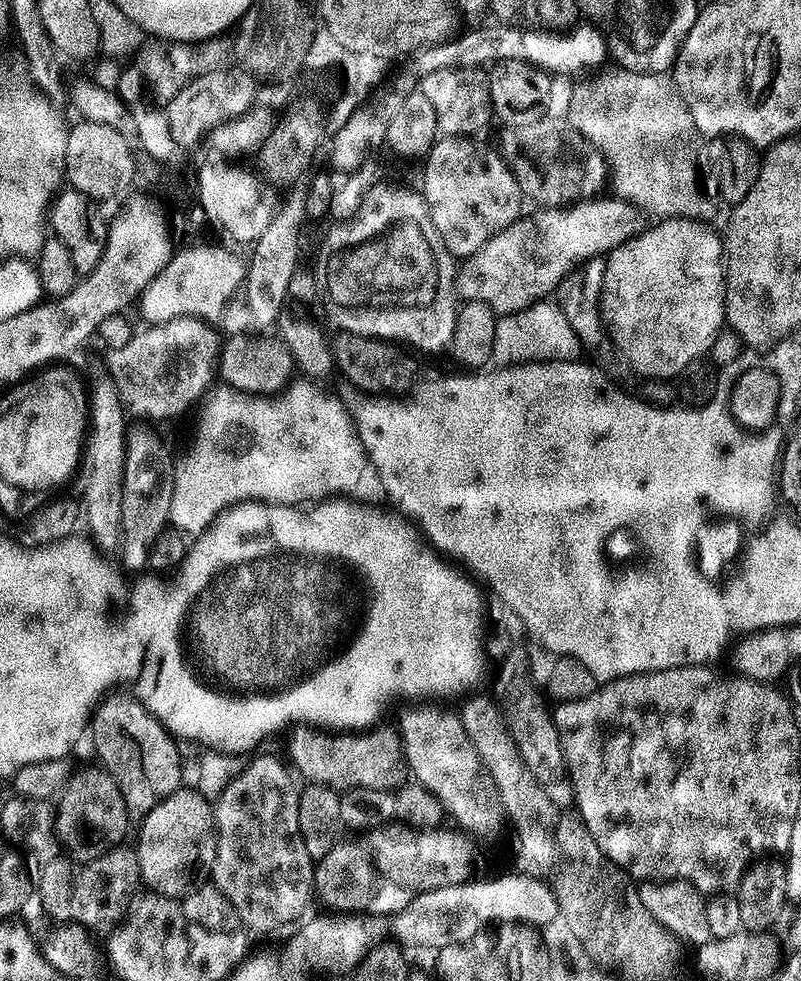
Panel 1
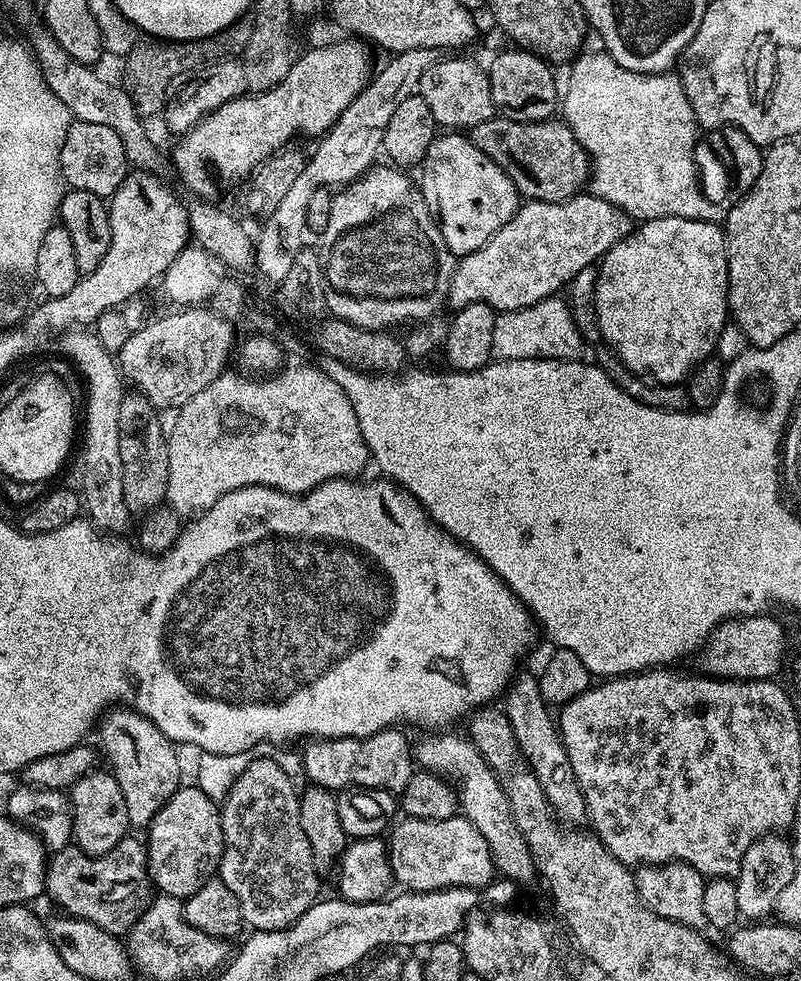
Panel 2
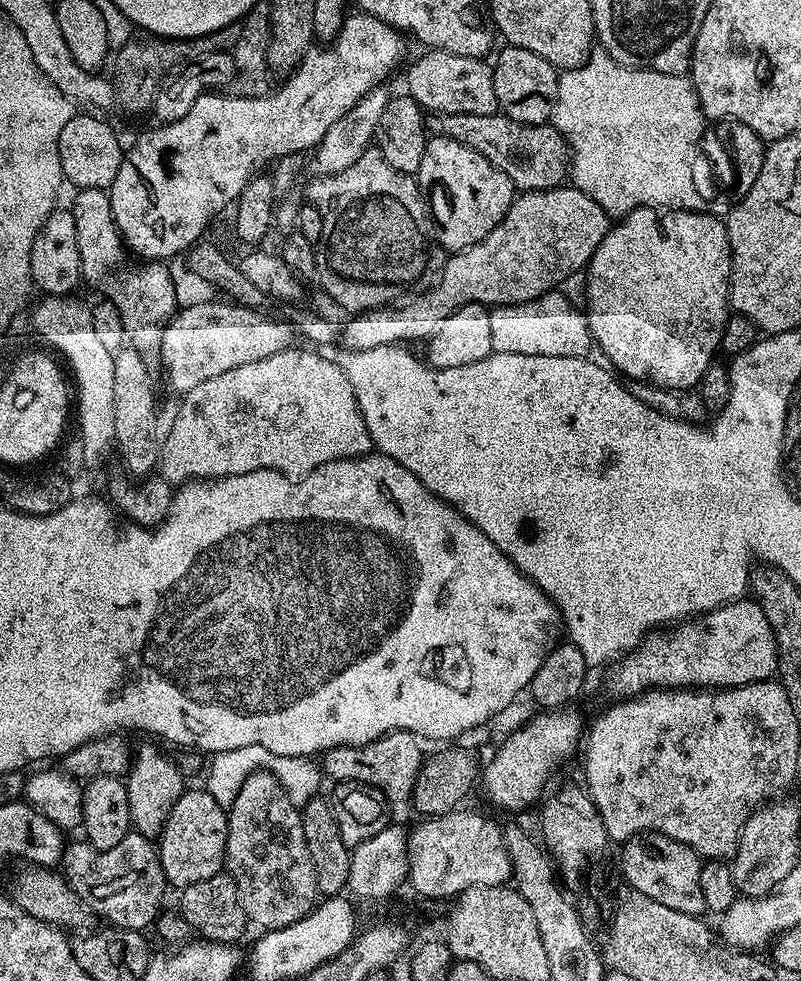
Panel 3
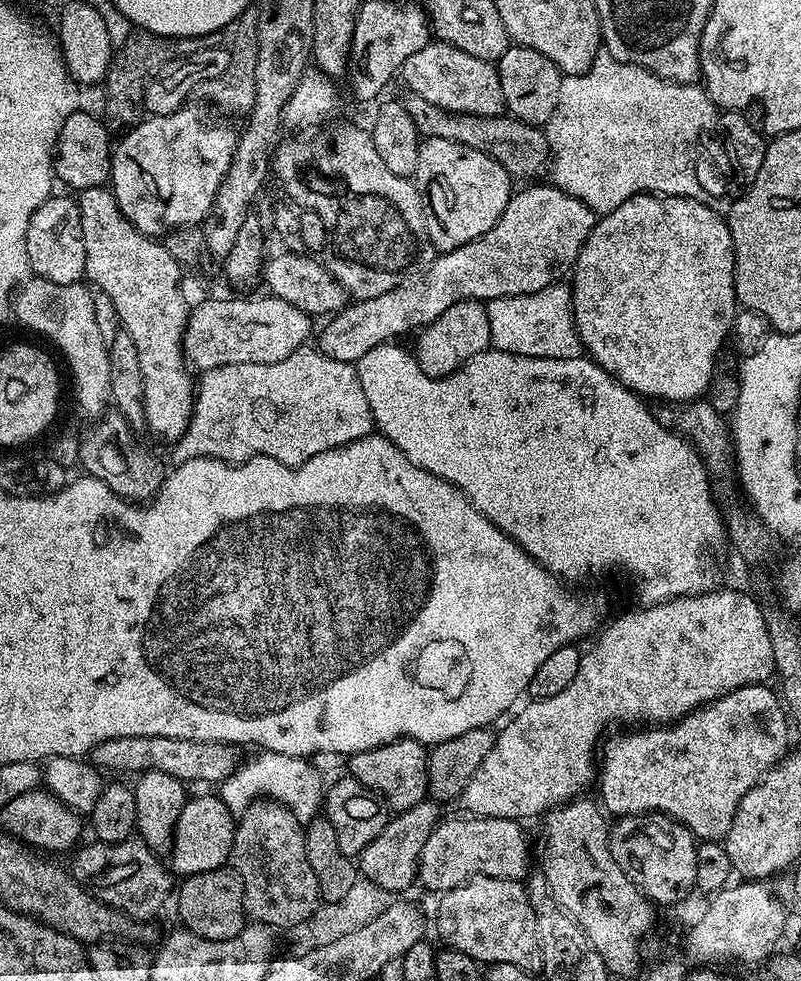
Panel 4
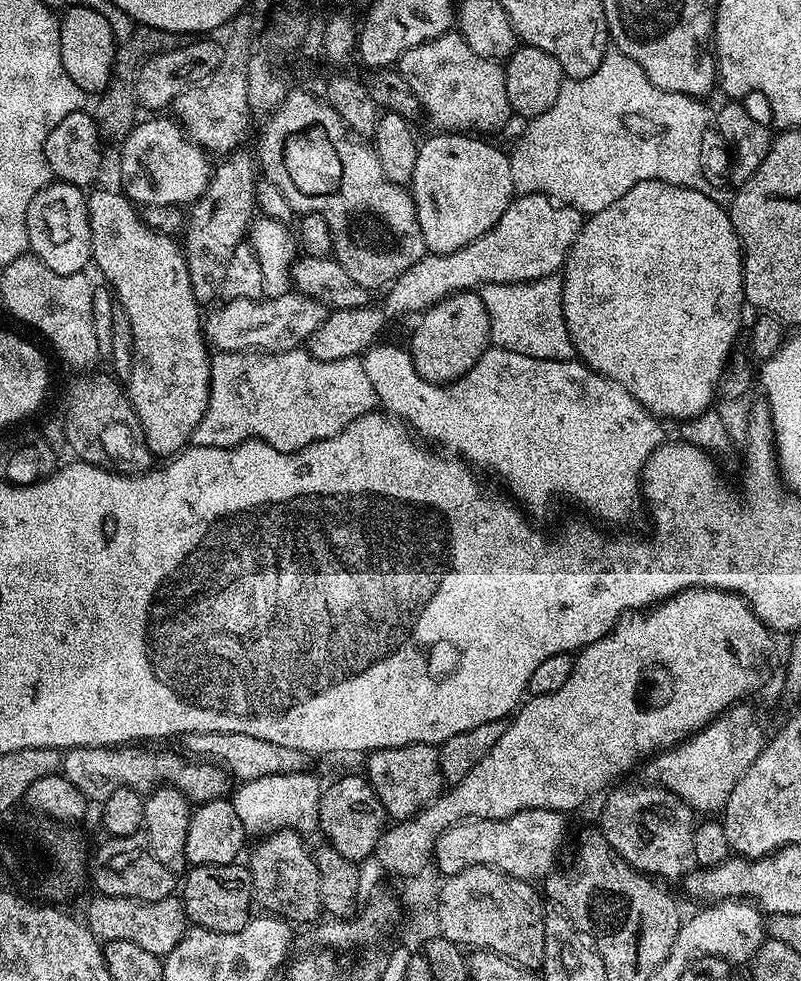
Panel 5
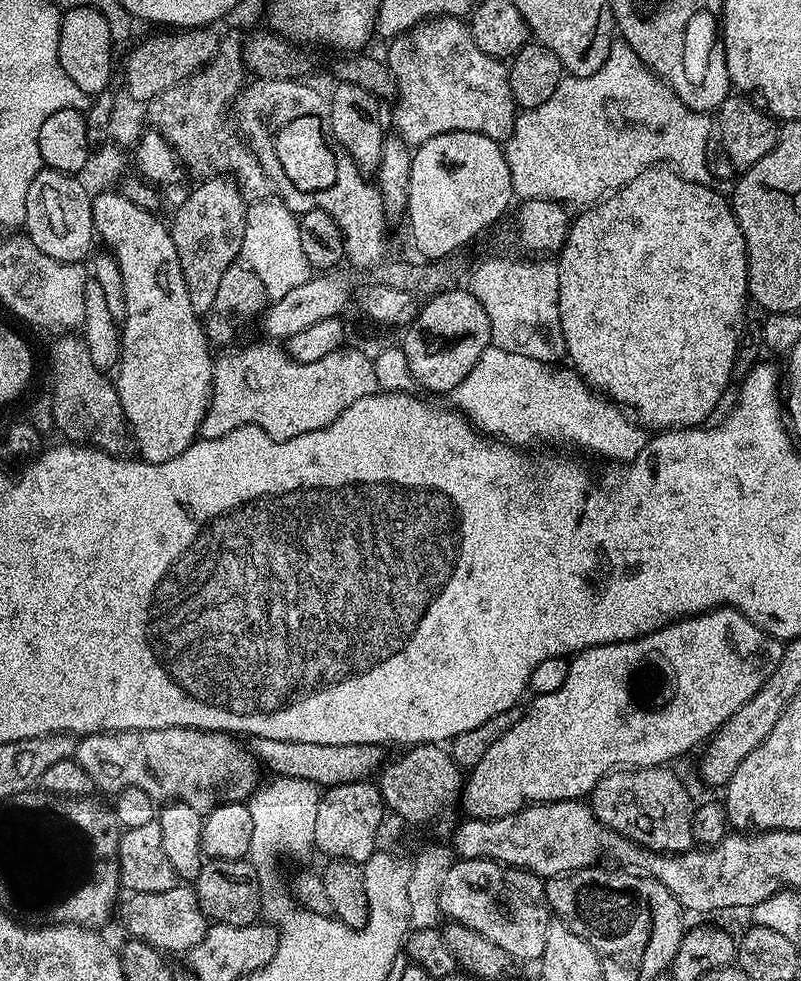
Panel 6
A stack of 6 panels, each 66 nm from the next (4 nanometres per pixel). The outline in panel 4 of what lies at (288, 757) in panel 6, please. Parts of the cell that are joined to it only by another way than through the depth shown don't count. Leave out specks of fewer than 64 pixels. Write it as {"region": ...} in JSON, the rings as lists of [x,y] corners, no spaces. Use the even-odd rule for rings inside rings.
{"region":[[[131,736],[98,742],[98,746],[92,748],[90,760],[105,773],[136,772],[135,774],[143,774],[155,770],[165,772],[185,782],[201,780],[204,784],[216,786],[234,774],[241,766],[240,752],[241,749],[234,744],[202,742],[190,738],[166,738],[165,736]]]}

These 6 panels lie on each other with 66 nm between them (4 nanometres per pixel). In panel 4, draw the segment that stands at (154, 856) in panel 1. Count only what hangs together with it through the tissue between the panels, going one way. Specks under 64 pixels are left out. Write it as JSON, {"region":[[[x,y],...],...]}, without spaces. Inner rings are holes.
{"region":[[[193,795],[189,798],[184,803],[182,814],[178,814],[178,826],[170,849],[171,871],[177,877],[183,878],[225,867],[232,854],[237,821],[237,817],[227,808],[226,802],[221,800],[219,795]]]}

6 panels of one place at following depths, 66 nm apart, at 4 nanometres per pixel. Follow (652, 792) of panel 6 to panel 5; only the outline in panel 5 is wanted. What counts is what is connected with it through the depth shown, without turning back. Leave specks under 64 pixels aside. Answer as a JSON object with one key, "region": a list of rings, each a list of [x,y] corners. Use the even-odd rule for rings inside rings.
{"region":[[[651,782],[639,783],[633,788],[613,787],[603,797],[604,809],[600,812],[599,830],[608,845],[637,872],[661,881],[679,881],[697,867],[694,858],[697,821],[694,813],[673,792]]]}

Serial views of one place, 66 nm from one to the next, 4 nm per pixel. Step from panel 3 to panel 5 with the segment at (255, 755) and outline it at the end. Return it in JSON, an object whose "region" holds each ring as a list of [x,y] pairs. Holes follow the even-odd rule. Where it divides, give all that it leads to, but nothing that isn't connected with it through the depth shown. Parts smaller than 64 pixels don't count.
{"region":[[[311,771],[294,774],[266,775],[264,778],[243,781],[231,795],[231,802],[241,819],[245,831],[253,836],[289,829],[309,834],[319,827],[320,802],[323,792]]]}

